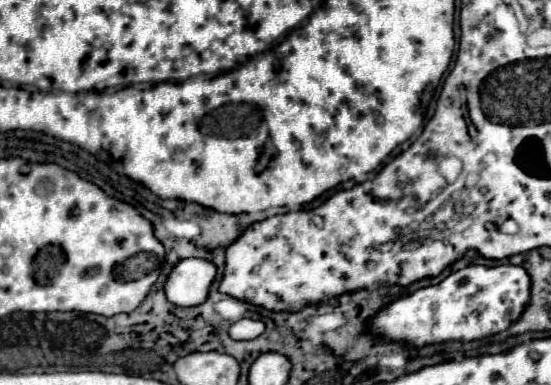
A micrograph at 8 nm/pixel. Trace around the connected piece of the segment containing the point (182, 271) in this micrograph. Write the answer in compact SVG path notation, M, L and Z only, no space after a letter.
M202 258L180 260L168 274L166 296L170 302L182 308L200 306L206 302L210 286L216 278L216 264Z

